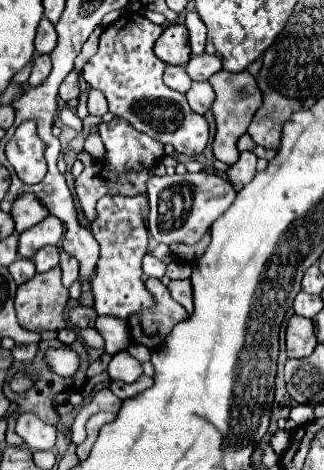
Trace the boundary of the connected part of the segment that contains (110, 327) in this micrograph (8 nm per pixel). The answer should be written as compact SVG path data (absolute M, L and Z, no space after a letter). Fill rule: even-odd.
M98 318L96 320L96 330L104 338L104 350L108 354L116 354L120 350L126 350L130 346L130 334L128 334L128 324L120 322L118 318Z

